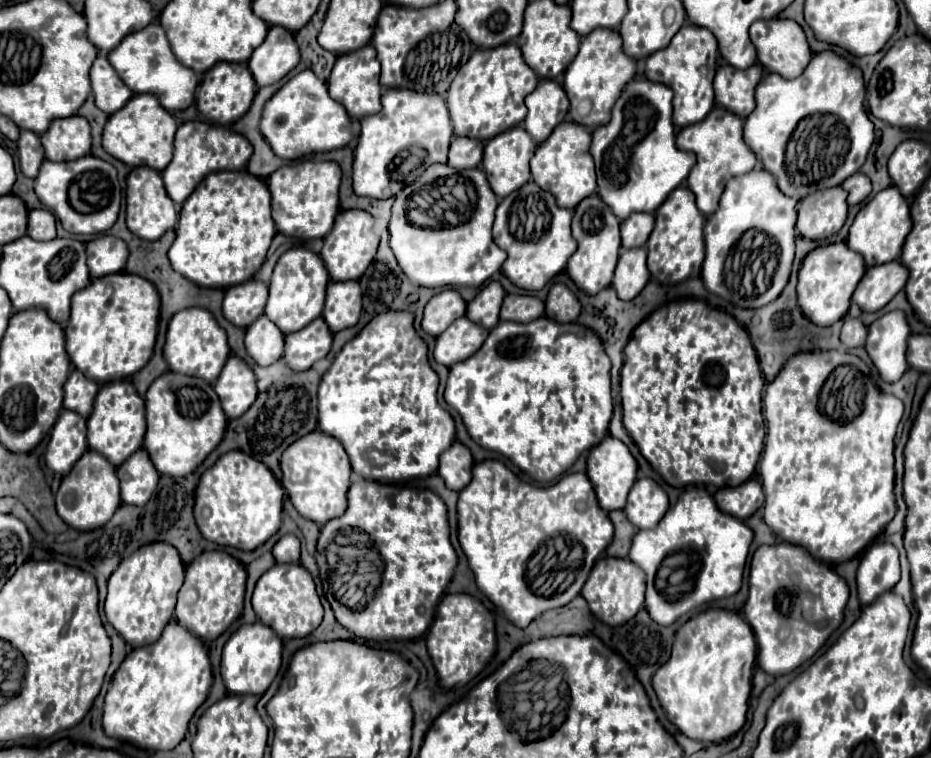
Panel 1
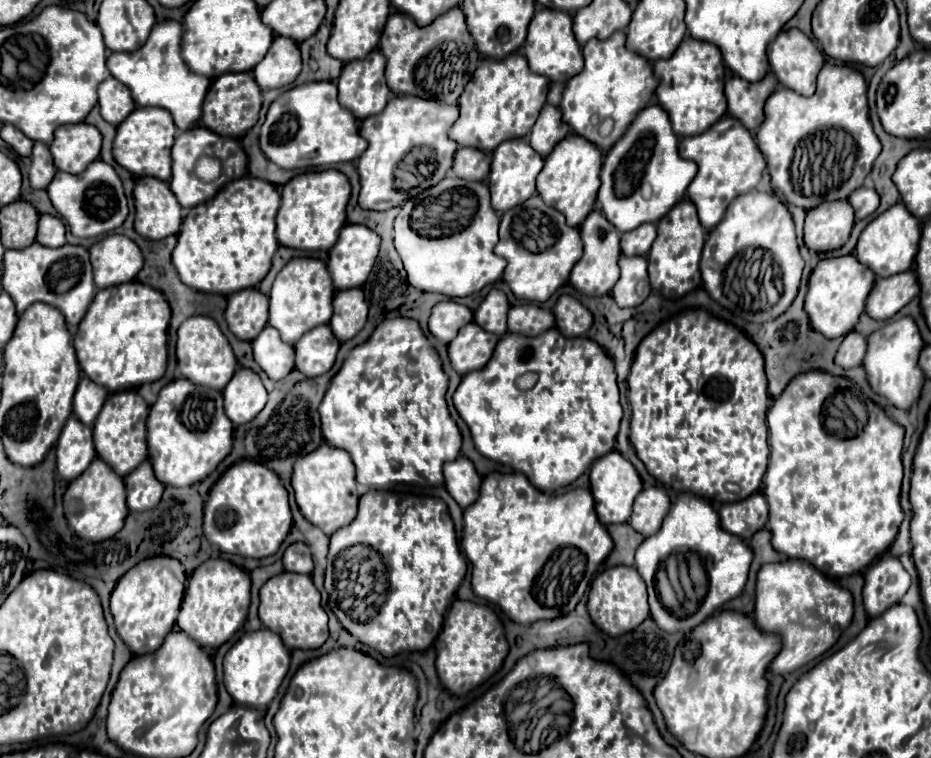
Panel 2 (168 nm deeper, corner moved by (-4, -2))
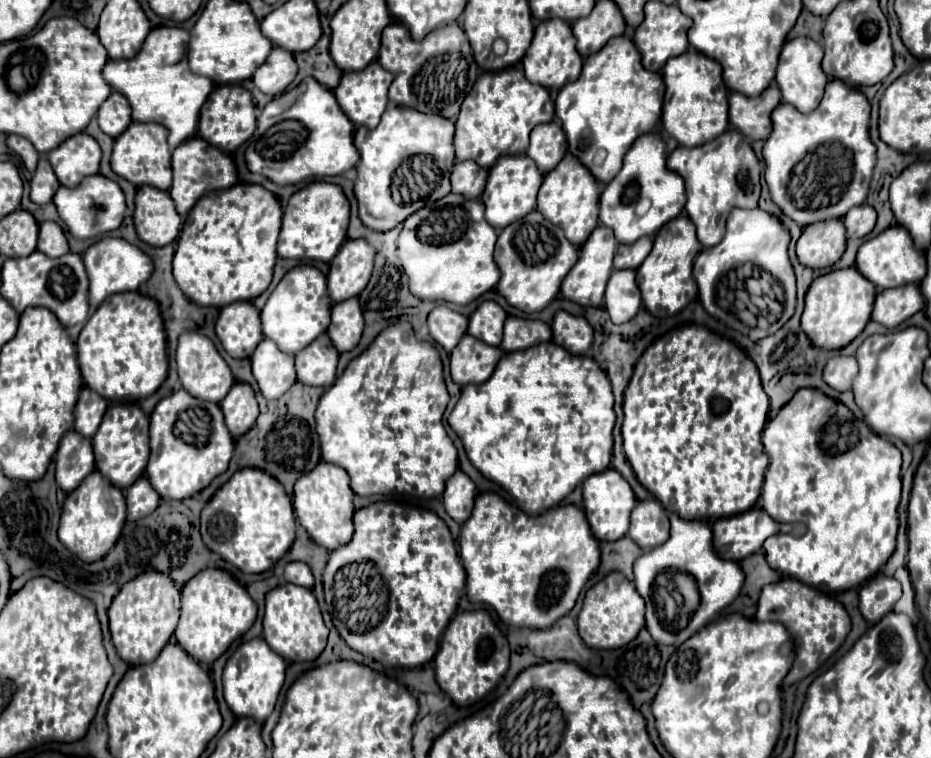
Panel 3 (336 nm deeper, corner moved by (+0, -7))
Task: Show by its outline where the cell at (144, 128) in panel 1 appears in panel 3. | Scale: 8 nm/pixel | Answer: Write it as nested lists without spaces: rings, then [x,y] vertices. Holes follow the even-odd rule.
[[[132,122],[114,142],[114,152],[110,160],[112,170],[136,186],[148,184],[158,190],[168,190],[172,184],[172,168],[170,168],[170,148],[168,148],[166,136],[168,136],[168,130],[162,124]]]

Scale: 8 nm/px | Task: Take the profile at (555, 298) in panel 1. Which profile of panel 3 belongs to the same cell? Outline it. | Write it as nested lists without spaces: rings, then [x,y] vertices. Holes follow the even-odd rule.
[[[560,310],[554,316],[552,332],[552,340],[576,356],[584,356],[592,346],[592,326],[582,316],[572,316]]]

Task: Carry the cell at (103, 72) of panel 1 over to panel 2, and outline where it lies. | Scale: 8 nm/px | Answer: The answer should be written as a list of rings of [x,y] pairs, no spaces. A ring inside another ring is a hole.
[[[108,77],[98,85],[98,105],[102,117],[112,125],[120,125],[136,109],[128,87],[114,77]]]

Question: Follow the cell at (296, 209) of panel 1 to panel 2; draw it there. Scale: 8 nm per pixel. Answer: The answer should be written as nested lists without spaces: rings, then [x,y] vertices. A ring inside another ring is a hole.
[[[326,169],[326,171],[310,171],[292,177],[288,183],[282,187],[282,203],[276,215],[276,235],[280,245],[292,247],[292,249],[306,249],[306,251],[316,251],[316,249],[330,249],[340,233],[340,227],[346,223],[346,203],[350,199],[350,183],[344,173],[336,169]]]

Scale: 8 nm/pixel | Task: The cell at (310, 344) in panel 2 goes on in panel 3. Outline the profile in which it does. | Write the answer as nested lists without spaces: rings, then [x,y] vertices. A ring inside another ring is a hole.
[[[320,334],[312,344],[296,354],[298,382],[328,388],[336,380],[336,364],[338,352],[332,340],[328,338],[328,334]]]

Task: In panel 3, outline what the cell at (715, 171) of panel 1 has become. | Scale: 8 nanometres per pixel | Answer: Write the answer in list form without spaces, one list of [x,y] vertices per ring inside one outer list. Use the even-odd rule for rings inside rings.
[[[726,130],[720,134],[716,140],[696,146],[696,148],[686,148],[678,146],[670,156],[668,156],[668,170],[676,172],[678,176],[684,178],[686,182],[686,214],[688,218],[696,224],[698,230],[698,240],[704,248],[712,248],[720,244],[724,236],[724,194],[734,194],[738,200],[738,208],[756,208],[758,206],[758,196],[760,196],[760,174],[762,166],[746,142],[742,134],[736,130]]]

